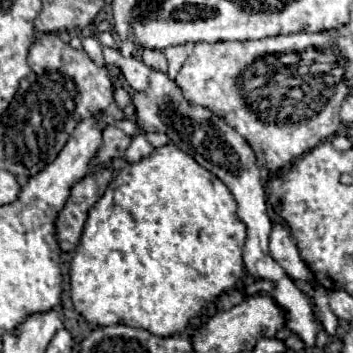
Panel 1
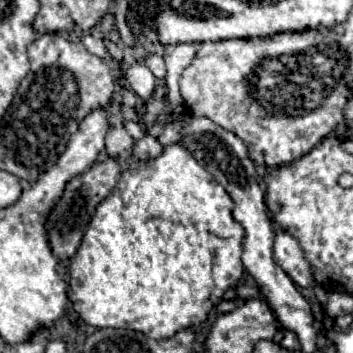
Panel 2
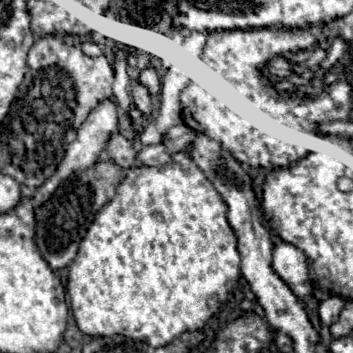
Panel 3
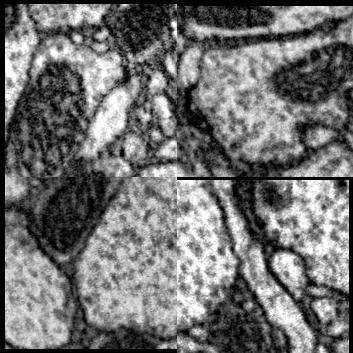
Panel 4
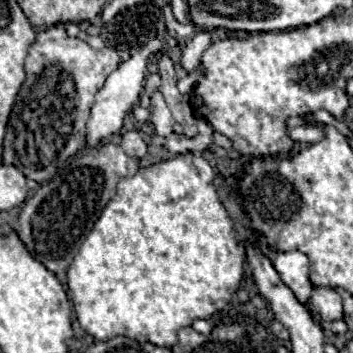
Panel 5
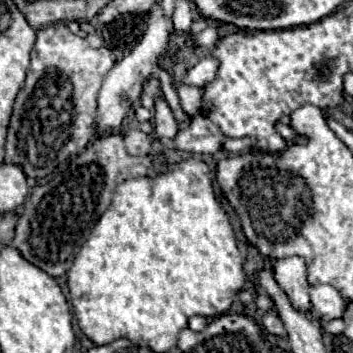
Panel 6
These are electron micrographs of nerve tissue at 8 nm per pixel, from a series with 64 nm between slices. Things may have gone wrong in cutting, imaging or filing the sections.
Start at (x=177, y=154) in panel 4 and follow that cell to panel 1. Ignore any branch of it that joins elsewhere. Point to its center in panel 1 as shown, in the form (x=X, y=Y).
(x=140, y=149)

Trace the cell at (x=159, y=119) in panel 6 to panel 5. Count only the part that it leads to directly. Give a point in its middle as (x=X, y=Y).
(x=161, y=117)

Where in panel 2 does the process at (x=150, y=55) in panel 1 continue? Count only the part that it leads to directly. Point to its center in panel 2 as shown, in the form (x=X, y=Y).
(x=156, y=64)

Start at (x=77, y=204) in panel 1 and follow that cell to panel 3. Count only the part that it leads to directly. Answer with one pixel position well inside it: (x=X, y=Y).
(x=61, y=224)

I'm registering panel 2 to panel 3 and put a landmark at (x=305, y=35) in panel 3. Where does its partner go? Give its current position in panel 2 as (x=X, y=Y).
(x=303, y=39)

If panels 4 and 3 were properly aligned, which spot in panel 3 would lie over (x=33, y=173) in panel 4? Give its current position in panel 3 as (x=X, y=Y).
(x=26, y=174)

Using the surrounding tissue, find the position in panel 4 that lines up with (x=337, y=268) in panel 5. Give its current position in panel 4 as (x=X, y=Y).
(x=332, y=271)

